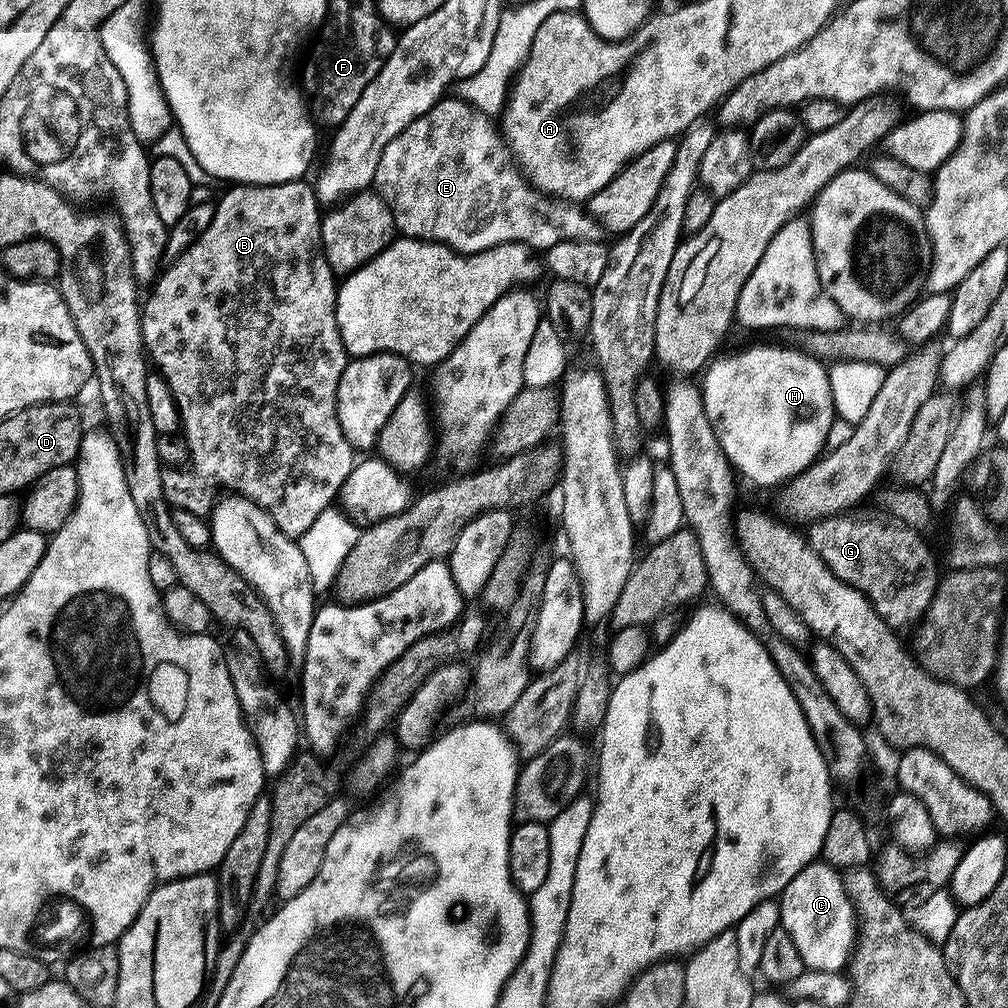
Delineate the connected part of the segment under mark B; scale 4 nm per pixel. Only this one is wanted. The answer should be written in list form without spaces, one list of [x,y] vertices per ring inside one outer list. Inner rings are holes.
[[[301,178],[281,184],[229,187],[229,192],[220,201],[215,201],[213,220],[205,232],[180,257],[171,261],[167,265],[168,269],[165,272],[163,269],[162,275],[151,285],[152,293],[149,294],[148,301],[143,301],[140,314],[140,332],[144,336],[144,346],[151,363],[172,391],[180,416],[182,435],[186,441],[187,455],[193,456],[200,463],[197,465],[212,475],[212,480],[220,476],[220,480],[228,480],[228,484],[244,488],[248,496],[256,496],[260,504],[268,504],[268,508],[272,508],[272,516],[280,520],[280,528],[284,528],[284,532],[288,532],[293,538],[304,536],[306,530],[314,526],[318,514],[333,507],[334,501],[339,497],[340,487],[354,467],[354,450],[346,434],[342,434],[336,409],[338,384],[350,359],[336,325],[338,280],[328,259],[324,257],[324,245],[320,243],[322,205],[316,198],[315,187],[306,181],[307,179]]]

